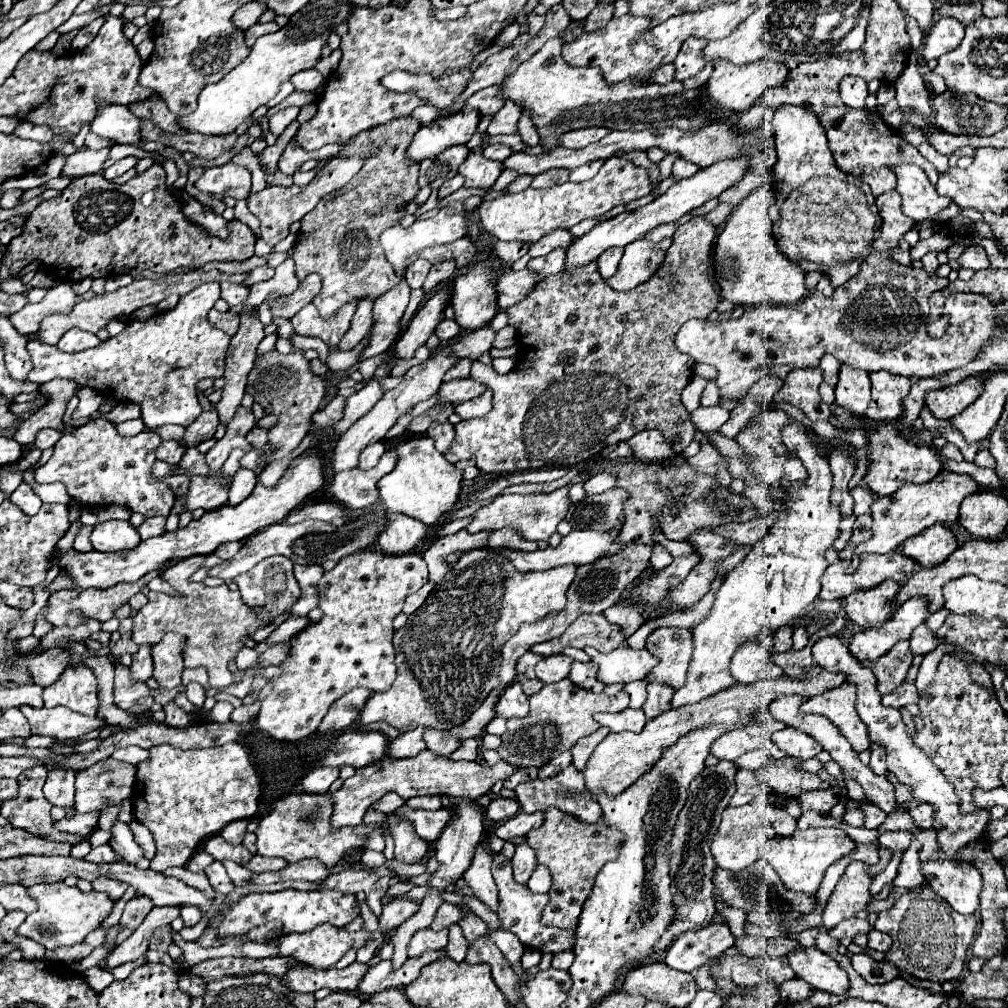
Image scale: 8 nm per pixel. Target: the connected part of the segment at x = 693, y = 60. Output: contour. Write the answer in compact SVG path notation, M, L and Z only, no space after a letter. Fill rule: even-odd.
M690 38L682 44L676 60L674 60L674 66L676 66L676 74L674 78L676 80L686 80L686 78L692 78L696 76L708 62L714 62L712 58L704 56L704 48L706 48L708 40L702 40L702 38Z

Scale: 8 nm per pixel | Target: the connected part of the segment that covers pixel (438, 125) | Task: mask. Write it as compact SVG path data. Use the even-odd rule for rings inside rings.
M464 108L456 114L442 116L434 122L430 122L428 126L422 126L418 130L418 134L414 136L412 144L408 146L406 158L410 162L412 160L422 162L426 158L438 156L440 152L444 152L450 146L466 144L472 138L472 134L478 126L478 120L480 120L480 116L474 110Z

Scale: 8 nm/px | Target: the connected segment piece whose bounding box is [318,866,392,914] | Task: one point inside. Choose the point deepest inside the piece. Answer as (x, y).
(374, 884)

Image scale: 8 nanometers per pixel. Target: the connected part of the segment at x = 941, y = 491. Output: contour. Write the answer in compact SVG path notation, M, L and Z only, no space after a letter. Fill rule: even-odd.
M947 468L943 469L928 484L922 484L922 486L906 484L906 486L902 486L898 492L894 492L890 496L878 496L878 494L874 496L874 502L870 506L872 518L874 518L874 524L872 524L874 536L868 542L856 546L854 556L852 556L854 560L852 560L850 568L848 568L848 572L854 572L854 568L858 566L858 556L862 552L868 552L868 554L886 554L886 552L896 550L896 546L900 542L904 542L906 538L918 536L924 528L928 528L932 524L938 524L938 522L944 524L944 522L958 520L960 502L966 496L978 492L980 484L972 476L968 476L968 474L959 474Z

